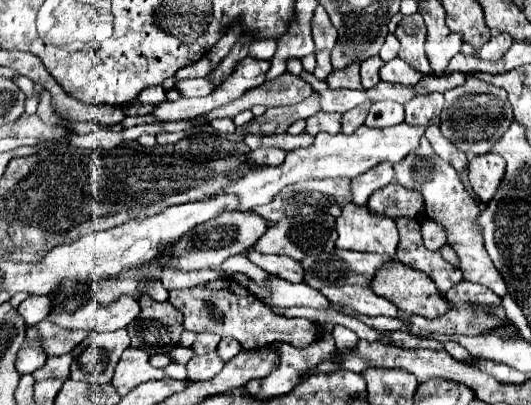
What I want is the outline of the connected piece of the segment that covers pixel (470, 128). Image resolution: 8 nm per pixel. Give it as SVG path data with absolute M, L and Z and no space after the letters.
M469 76L463 86L445 92L445 108L441 114L441 134L447 140L451 140L459 150L471 156L491 152L511 122L513 122L513 112L505 90L491 86L489 82Z

